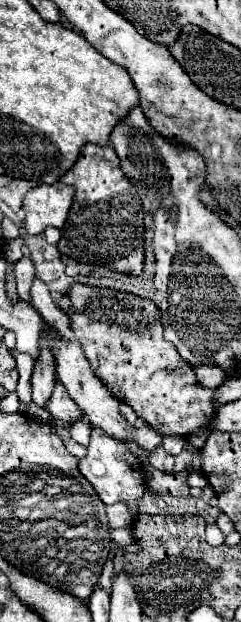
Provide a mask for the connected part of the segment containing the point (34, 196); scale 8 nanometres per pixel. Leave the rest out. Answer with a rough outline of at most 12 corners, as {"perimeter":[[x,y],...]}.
{"perimeter":[[65,183],[37,185],[23,199],[25,231],[63,227],[73,201]]}

